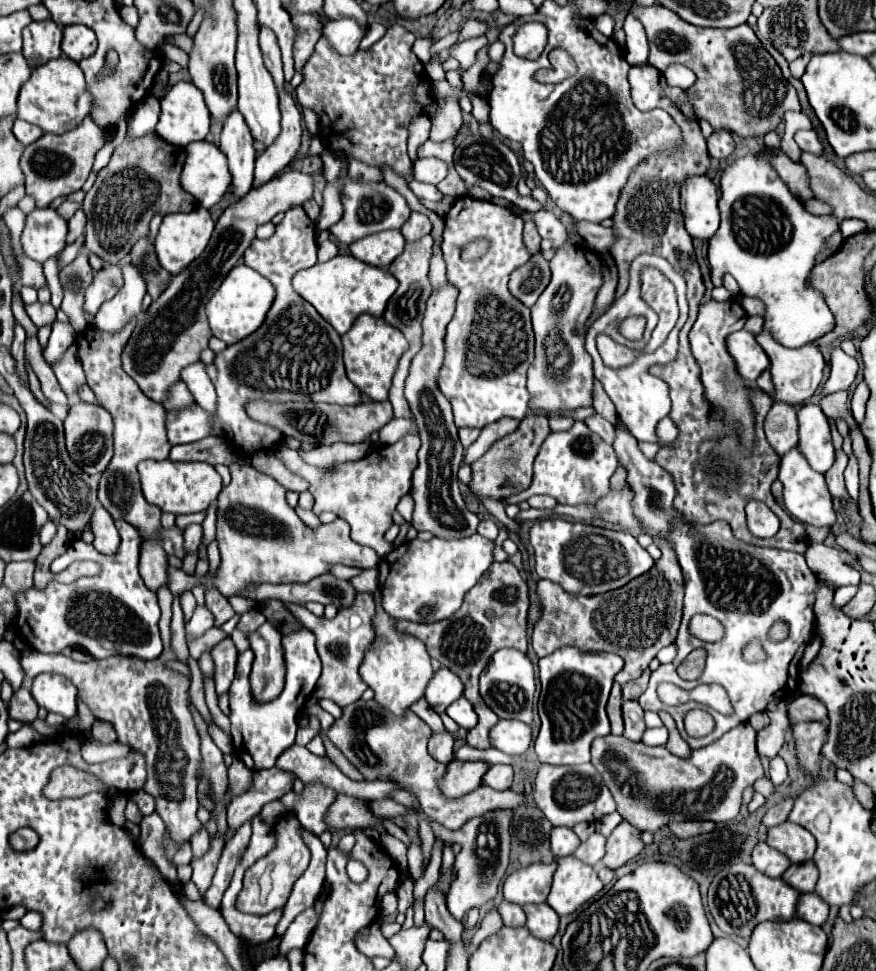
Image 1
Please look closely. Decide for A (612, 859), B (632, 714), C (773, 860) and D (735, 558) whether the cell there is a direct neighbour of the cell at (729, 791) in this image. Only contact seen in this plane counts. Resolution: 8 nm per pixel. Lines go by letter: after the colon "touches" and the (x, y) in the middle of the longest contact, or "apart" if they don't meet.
A: touches (632, 824)
B: touches (631, 740)
C: apart
D: touches (720, 736)

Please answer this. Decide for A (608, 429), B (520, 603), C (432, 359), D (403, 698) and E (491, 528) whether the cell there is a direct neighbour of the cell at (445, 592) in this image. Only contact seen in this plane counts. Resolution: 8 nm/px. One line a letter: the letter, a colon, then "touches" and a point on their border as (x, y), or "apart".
A: apart
B: touches (455, 611)
C: touches (454, 538)
D: touches (383, 607)
E: touches (484, 536)

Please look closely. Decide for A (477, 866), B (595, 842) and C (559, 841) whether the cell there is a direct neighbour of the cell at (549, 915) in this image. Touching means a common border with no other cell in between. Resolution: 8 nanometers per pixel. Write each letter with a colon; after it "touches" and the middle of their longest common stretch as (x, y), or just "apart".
A: apart
B: apart
C: apart

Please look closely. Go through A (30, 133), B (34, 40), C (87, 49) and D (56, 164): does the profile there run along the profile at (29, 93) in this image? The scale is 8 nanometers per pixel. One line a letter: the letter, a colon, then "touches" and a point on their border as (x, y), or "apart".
A: touches (31, 123)
B: touches (47, 62)
C: touches (70, 58)
D: touches (67, 130)

